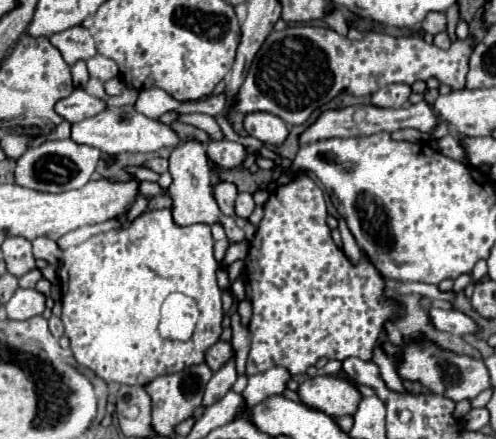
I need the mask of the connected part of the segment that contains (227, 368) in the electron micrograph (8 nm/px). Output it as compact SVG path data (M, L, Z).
M228 361L220 371L216 371L212 375L212 379L208 381L206 385L206 393L204 393L204 401L202 401L202 407L210 407L212 403L220 401L234 385L234 381L238 379L236 375L236 369L234 369L234 361Z

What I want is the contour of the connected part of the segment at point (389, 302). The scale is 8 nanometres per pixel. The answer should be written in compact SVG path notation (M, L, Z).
M296 177L294 181L274 189L264 205L264 219L258 225L256 237L250 243L246 259L248 285L252 289L252 321L248 325L252 345L246 363L246 373L262 373L272 365L288 369L292 375L304 373L316 365L320 357L348 359L358 357L372 361L378 337L384 331L386 321L394 321L404 313L404 307L396 299L386 297L386 279L362 257L356 265L344 255L344 251L332 241L328 227L327 206L322 189L310 177Z

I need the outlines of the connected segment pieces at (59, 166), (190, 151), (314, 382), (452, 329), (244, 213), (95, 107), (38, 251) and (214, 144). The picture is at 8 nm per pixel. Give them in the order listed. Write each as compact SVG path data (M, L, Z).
M54 139L44 141L32 149L28 149L16 165L16 183L28 189L46 191L46 193L62 193L70 189L84 187L90 177L96 171L96 165L102 157L102 151L96 151L96 147L74 143L72 139Z
M186 141L178 147L174 147L168 161L170 161L170 175L172 175L172 185L168 187L168 193L172 197L174 223L180 227L186 227L192 223L208 223L208 225L220 223L230 241L242 241L244 231L234 223L232 217L220 215L220 207L216 207L216 199L212 195L212 175L210 175L204 145L198 141Z
M316 375L304 381L298 387L298 395L304 405L334 417L354 415L362 401L362 393L356 385L332 375Z
M432 307L430 309L430 317L432 317L436 329L448 331L448 333L454 333L454 335L460 335L460 337L480 331L480 327L476 325L476 321L472 317L468 317L462 311L456 311L456 309L444 311L444 309Z
M238 193L236 197L236 203L234 203L234 211L236 211L236 217L244 217L248 219L250 213L254 209L254 199L250 193Z
M76 89L72 95L56 103L56 113L70 123L78 123L82 119L94 117L104 109L106 109L106 101L88 95L84 89Z
M40 237L34 239L34 257L36 259L46 259L50 265L58 265L60 257L62 257L62 249L58 247L56 241L48 239L48 237Z
M222 139L222 141L210 141L208 143L208 157L220 165L220 167L240 167L244 163L244 159L248 157L248 151L244 149L244 145Z

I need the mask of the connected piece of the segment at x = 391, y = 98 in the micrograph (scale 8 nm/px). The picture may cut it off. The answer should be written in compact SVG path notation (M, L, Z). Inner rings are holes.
M392 83L372 95L372 105L376 105L376 107L402 107L408 103L410 93L412 93L410 85Z

